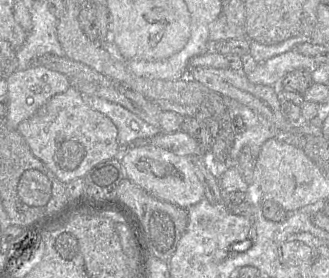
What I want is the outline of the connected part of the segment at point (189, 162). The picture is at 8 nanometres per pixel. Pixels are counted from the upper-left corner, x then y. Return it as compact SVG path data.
M148 144L140 147L120 147L118 157L131 182L155 198L187 209L200 202L204 187L198 178L198 160L202 157L177 155L165 149Z

